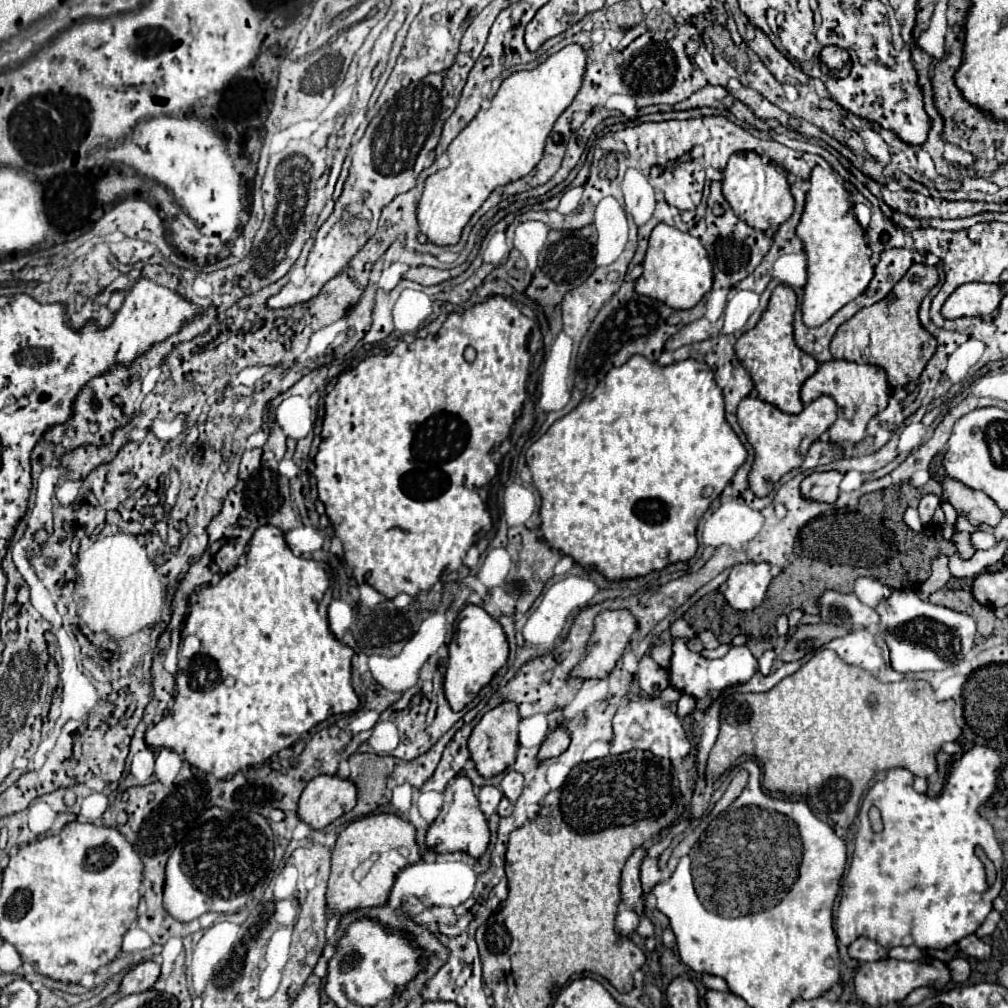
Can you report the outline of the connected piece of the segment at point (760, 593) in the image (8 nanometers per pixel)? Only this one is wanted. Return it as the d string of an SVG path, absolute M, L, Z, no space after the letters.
M738 564L732 568L724 596L736 610L754 610L766 596L772 580L770 564Z

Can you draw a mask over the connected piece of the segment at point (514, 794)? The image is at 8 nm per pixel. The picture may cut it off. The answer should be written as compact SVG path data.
M508 770L500 788L502 788L502 794L514 804L518 800L518 796L522 794L522 786L524 786L524 778L520 772L514 772L514 770Z

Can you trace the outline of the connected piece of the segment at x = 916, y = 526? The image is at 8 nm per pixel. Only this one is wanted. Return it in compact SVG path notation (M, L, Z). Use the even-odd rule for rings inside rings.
M908 508L906 514L904 514L904 520L906 520L906 524L908 524L914 532L920 532L920 530L924 528L922 522L920 522L920 516L918 516L918 512L916 512L916 508Z

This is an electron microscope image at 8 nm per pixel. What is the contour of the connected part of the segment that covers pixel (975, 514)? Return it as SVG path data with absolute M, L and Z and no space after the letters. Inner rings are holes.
M944 476L940 480L942 484L942 496L940 502L948 502L956 508L956 512L960 516L966 516L966 520L970 520L974 526L978 524L988 524L988 526L996 526L1002 518L1000 508L996 506L996 502L992 498L988 498L986 494L982 494L980 490L970 490L968 486L962 486L962 482Z

